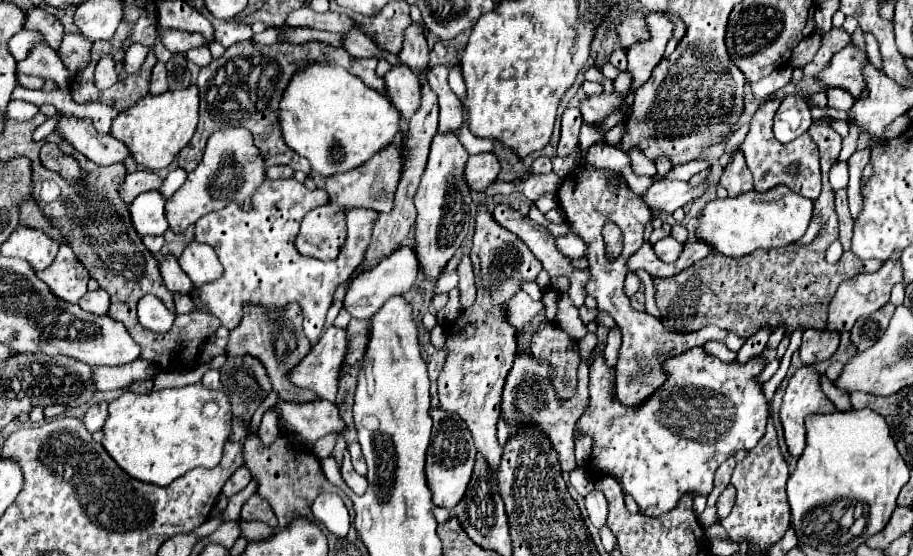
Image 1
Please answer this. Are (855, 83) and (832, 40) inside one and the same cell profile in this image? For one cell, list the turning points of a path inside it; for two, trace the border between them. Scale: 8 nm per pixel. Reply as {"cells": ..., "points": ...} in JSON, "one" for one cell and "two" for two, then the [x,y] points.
{"cells":"two","points":[[816,74],[825,65],[828,65],[833,53],[840,52],[842,48],[845,48],[845,45],[849,44],[849,41],[852,41]]}

